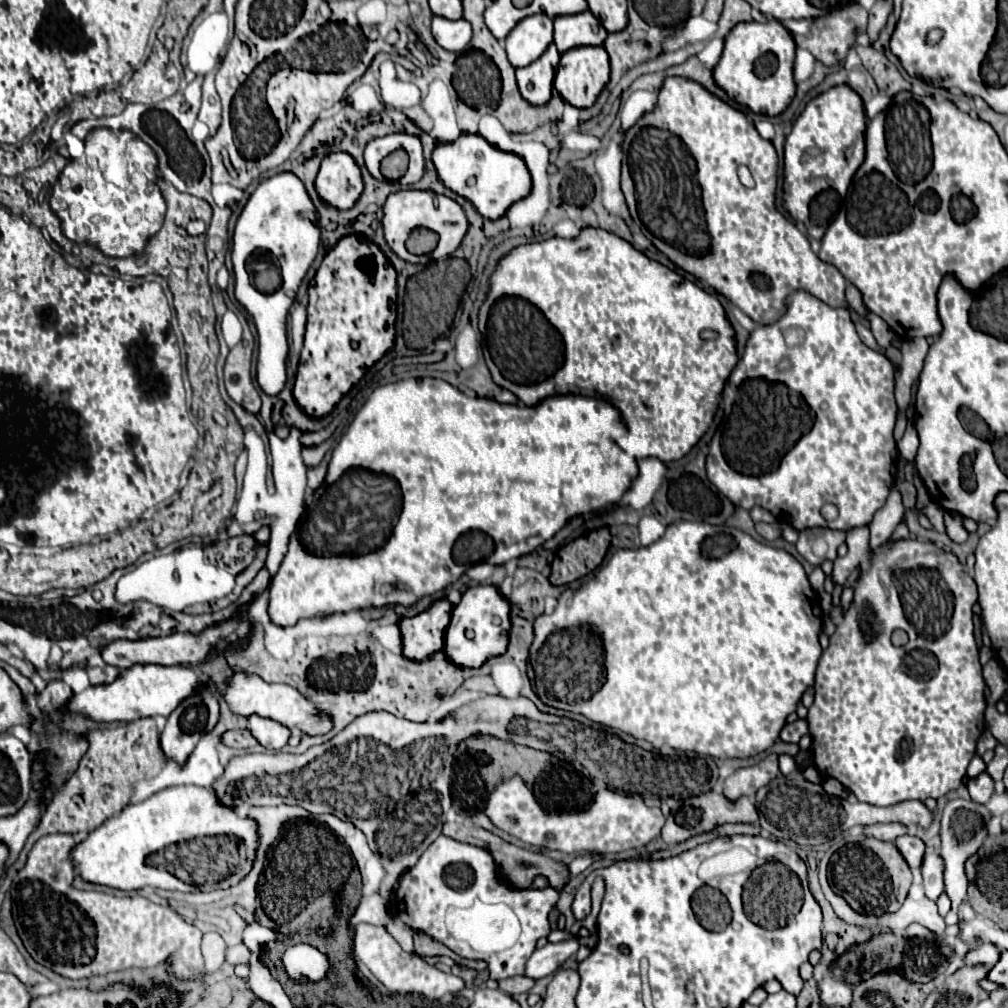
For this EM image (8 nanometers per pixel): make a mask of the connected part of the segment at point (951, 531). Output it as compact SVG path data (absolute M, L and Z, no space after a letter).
M946 512L944 516L946 520L946 534L954 540L954 542L966 542L968 540L968 532L962 526L962 516L954 514L954 512Z

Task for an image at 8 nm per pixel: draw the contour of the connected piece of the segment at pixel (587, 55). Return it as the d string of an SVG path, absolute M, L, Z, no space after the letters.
M580 46L562 54L554 78L554 88L560 92L564 102L576 108L590 108L598 100L608 80L610 80L610 64L608 64L606 50L602 46Z

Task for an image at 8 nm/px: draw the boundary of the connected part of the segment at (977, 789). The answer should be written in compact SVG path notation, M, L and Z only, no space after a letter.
M982 772L980 776L968 780L968 792L970 792L970 798L974 802L986 804L990 800L992 792L994 792L994 782L992 782L992 778L986 772Z

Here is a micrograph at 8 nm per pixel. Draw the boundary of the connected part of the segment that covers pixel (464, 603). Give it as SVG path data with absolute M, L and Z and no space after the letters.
M474 586L462 594L460 604L454 606L444 654L450 664L458 668L480 668L488 658L504 654L510 630L510 604L494 586Z

